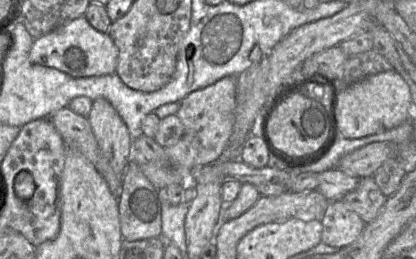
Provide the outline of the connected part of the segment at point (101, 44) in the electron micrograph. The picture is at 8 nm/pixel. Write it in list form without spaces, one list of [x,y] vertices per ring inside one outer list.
[[[82,16],[34,39],[28,57],[31,63],[55,68],[72,77],[102,76],[115,73],[118,48],[108,33],[96,30]]]

